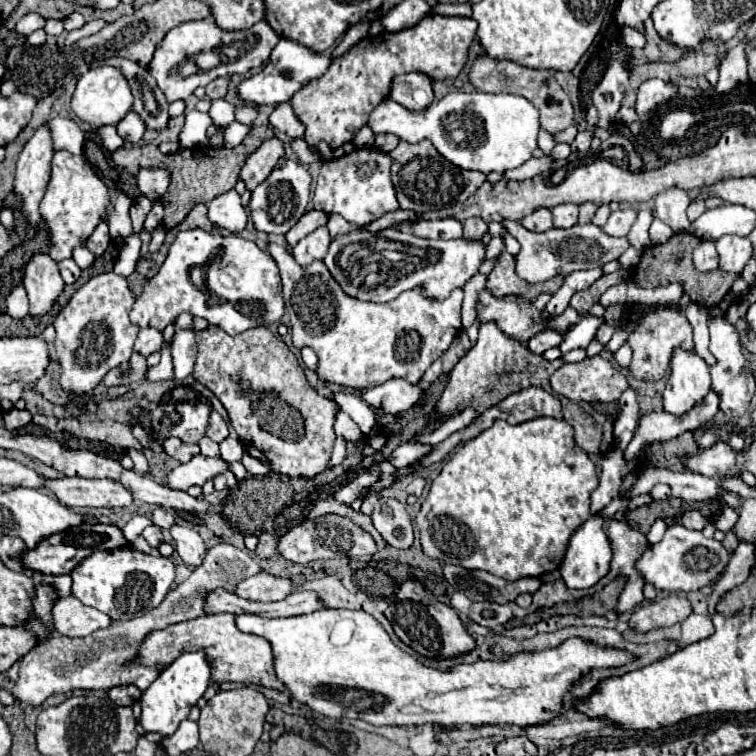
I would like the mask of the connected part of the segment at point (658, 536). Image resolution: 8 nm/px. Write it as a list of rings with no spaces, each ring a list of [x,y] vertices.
[[[658,519],[650,528],[650,531],[646,533],[646,539],[648,539],[648,543],[652,543],[652,545],[654,545],[654,543],[662,541],[662,537],[664,537],[664,531],[666,531],[664,520]]]

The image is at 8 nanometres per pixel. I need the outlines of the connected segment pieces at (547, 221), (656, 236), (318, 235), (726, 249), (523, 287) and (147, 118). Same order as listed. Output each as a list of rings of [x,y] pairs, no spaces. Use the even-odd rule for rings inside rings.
[[[536,209],[534,213],[526,215],[522,221],[520,221],[528,231],[534,231],[534,233],[542,233],[542,231],[548,231],[552,227],[552,213],[550,209]]]
[[[654,219],[652,227],[650,227],[650,239],[652,239],[652,243],[666,243],[672,235],[674,235],[674,231],[670,229],[670,225],[666,225],[664,221]]]
[[[318,227],[316,231],[308,233],[306,237],[302,237],[296,247],[292,247],[292,255],[294,259],[300,263],[300,265],[308,265],[312,263],[314,259],[324,259],[326,255],[326,249],[328,249],[328,243],[330,243],[330,235],[328,235],[328,229],[326,227]]]
[[[724,235],[716,241],[720,267],[728,273],[742,273],[746,261],[752,257],[752,243],[746,237]]]
[[[502,253],[496,267],[492,269],[492,273],[488,275],[488,285],[486,285],[496,297],[504,297],[504,295],[520,295],[528,301],[534,301],[540,293],[548,291],[548,293],[556,293],[562,287],[562,275],[552,277],[550,281],[538,283],[538,285],[530,285],[528,281],[522,281],[516,275],[514,269],[514,257],[508,253]]]
[[[106,57],[100,65],[112,65],[124,73],[124,77],[130,83],[134,105],[132,111],[140,113],[148,129],[160,131],[168,123],[168,101],[164,93],[158,89],[154,77],[148,73],[148,69],[134,65],[134,61],[126,61],[122,57]]]

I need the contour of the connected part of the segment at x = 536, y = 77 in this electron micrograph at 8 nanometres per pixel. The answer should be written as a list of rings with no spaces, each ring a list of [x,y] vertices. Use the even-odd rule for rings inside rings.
[[[486,53],[476,55],[472,69],[468,73],[470,83],[474,85],[476,91],[486,91],[486,93],[514,93],[514,95],[522,95],[526,97],[540,113],[542,113],[542,129],[546,129],[548,133],[558,133],[564,131],[566,127],[572,125],[572,103],[568,93],[560,87],[560,83],[554,77],[554,71],[546,69],[546,71],[536,71],[524,65],[518,65],[514,61],[498,61],[488,57]]]

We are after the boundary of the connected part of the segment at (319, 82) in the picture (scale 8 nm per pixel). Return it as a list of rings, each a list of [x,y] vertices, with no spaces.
[[[436,13],[426,15],[416,27],[398,31],[398,33],[378,33],[378,35],[370,35],[366,39],[362,39],[360,43],[352,45],[342,57],[332,57],[330,59],[330,67],[328,71],[320,77],[310,81],[308,85],[304,85],[292,99],[290,99],[290,107],[294,109],[294,113],[298,115],[298,119],[304,123],[306,127],[306,143],[310,147],[316,147],[318,141],[326,141],[330,145],[330,149],[338,149],[344,143],[350,143],[356,135],[356,131],[360,127],[366,125],[368,115],[372,113],[372,109],[388,97],[390,93],[390,83],[396,75],[402,73],[410,73],[410,71],[420,71],[424,75],[428,75],[430,79],[446,79],[446,77],[456,77],[460,73],[460,69],[466,63],[466,55],[470,49],[470,43],[476,35],[476,21],[468,19],[468,17],[442,17]]]

